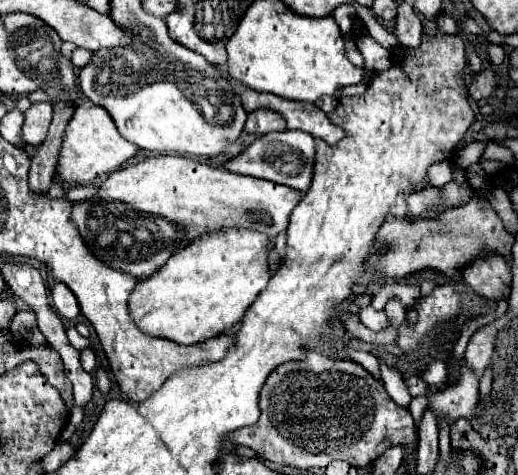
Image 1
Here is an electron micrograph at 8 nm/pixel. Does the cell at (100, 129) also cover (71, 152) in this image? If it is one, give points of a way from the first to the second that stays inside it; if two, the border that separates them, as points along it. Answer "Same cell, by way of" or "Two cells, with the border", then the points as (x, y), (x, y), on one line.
Same cell, by way of (75, 167)

